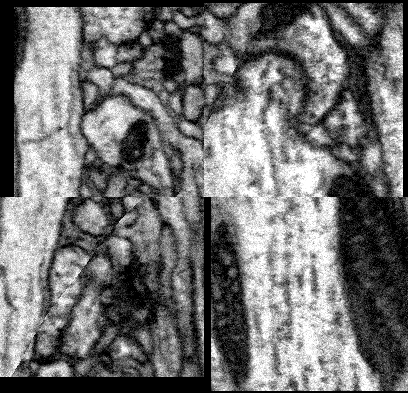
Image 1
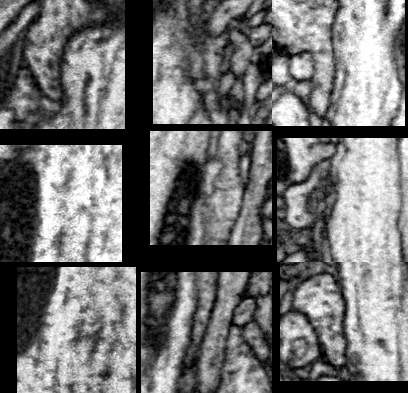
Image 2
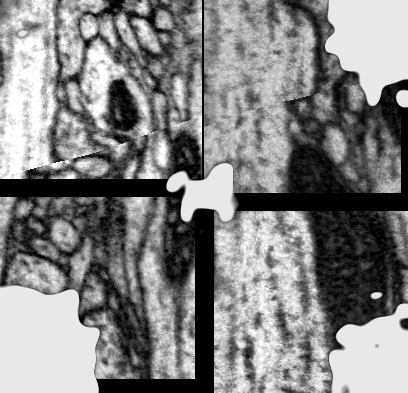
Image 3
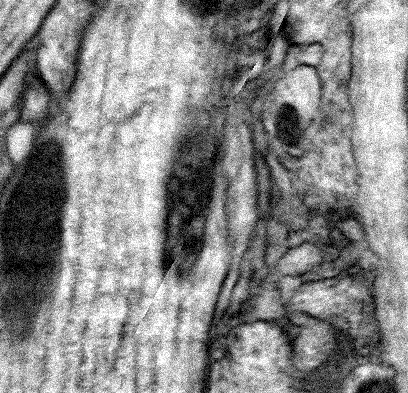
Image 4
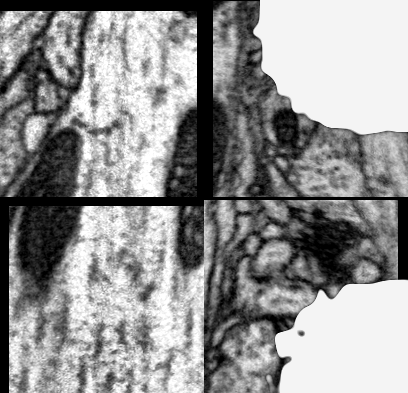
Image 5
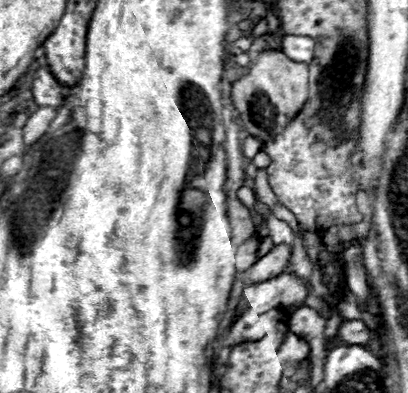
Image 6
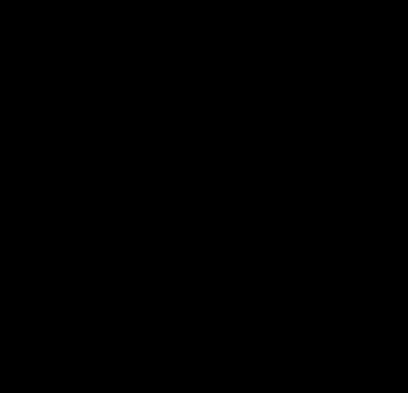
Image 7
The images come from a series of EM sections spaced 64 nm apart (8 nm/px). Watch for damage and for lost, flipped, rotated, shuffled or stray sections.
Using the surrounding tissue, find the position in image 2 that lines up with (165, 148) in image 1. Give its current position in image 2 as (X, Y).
(259, 139)

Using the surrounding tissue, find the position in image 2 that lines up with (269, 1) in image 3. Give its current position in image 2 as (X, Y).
(115, 8)

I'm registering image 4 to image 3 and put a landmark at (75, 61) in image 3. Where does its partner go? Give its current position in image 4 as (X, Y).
(330, 87)

